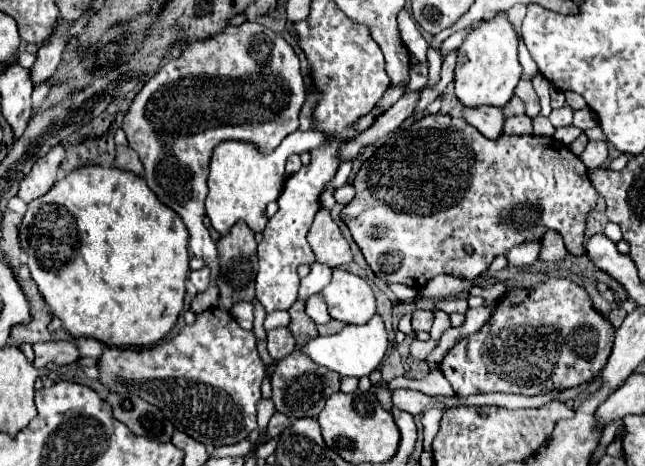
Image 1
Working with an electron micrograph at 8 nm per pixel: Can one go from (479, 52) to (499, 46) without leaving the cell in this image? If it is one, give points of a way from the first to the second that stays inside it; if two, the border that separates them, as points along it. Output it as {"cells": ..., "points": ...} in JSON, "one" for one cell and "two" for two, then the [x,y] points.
{"cells":"one","points":[[489,49]]}

